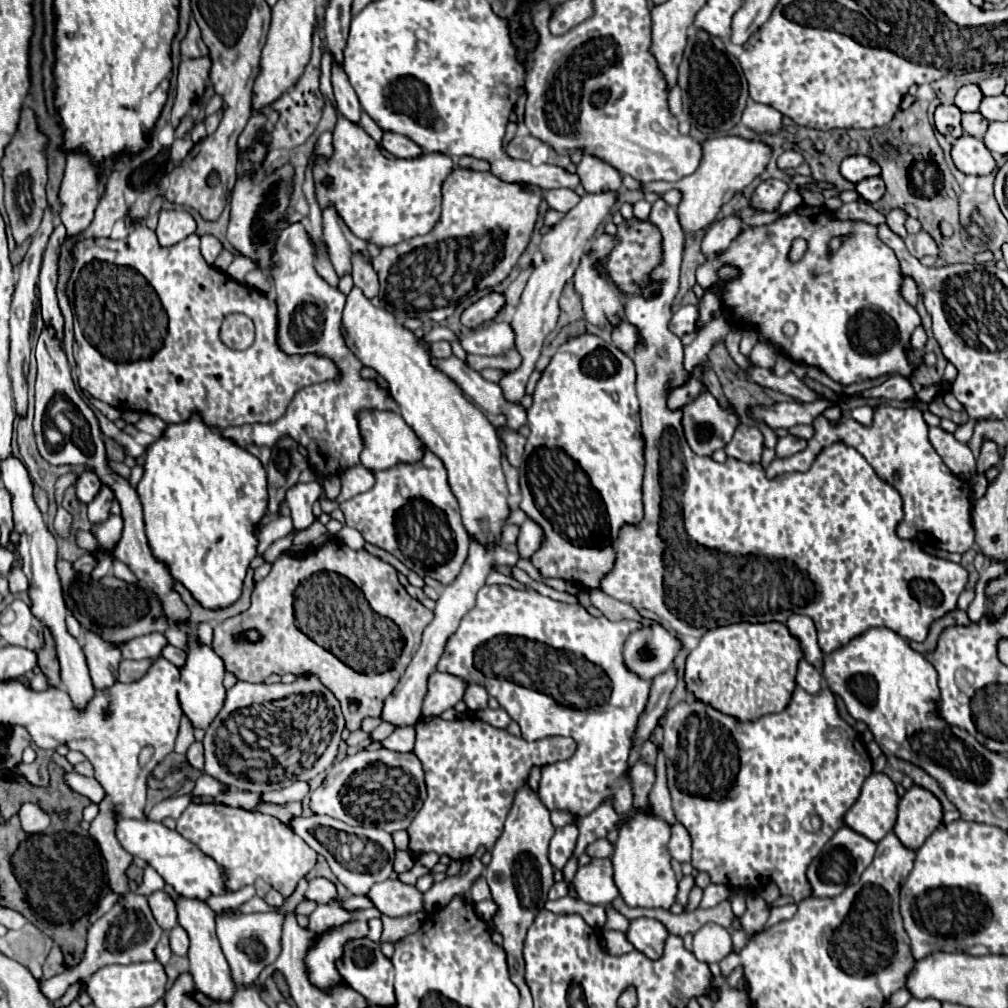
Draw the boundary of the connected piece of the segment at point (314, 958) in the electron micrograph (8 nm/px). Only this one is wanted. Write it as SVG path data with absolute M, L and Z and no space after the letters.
M346 922L338 928L332 928L318 936L316 946L306 956L306 968L310 974L310 982L322 990L328 990L330 986L342 982L336 962L342 958L342 950L346 940L362 938L368 934L366 922Z

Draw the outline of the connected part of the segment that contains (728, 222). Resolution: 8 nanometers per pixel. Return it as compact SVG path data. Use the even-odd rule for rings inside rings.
M728 216L720 222L714 222L700 244L702 254L718 254L722 250L726 250L732 242L732 238L736 238L736 234L740 234L742 230L742 222L738 216Z

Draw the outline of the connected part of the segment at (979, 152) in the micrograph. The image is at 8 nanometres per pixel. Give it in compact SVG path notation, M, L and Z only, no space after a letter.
M968 134L960 136L952 146L952 158L960 172L986 176L996 168L996 162L986 144Z

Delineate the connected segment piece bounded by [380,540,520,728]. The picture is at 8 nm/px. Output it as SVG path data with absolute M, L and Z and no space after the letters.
M476 540L470 542L470 552L468 552L468 560L462 566L462 572L456 576L456 580L448 586L442 588L440 598L436 600L436 608L434 608L434 620L426 626L424 636L422 636L422 644L420 650L416 652L416 656L412 658L412 662L408 664L408 670L402 674L400 682L396 684L396 690L392 690L392 694L384 700L384 710L382 710L382 720L392 724L394 728L404 728L404 726L414 726L420 720L420 712L422 712L422 700L426 696L426 680L428 676L436 670L436 664L440 660L440 654L444 652L444 644L448 640L450 634L456 632L460 620L464 618L464 614L468 614L472 610L472 606L476 604L476 592L484 586L486 576L490 574L494 564L510 564L514 566L518 562L520 556L512 556L508 550L504 550L502 546L496 546L492 550L488 550L486 546L478 544Z

